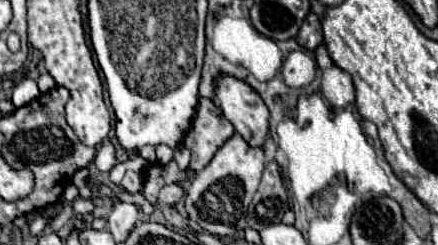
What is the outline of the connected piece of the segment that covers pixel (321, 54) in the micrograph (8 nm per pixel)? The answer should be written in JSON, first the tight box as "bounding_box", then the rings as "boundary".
{"bounding_box":[315,45,333,71],"boundary":[[[321,45],[321,47],[315,49],[315,61],[317,61],[317,65],[319,65],[321,71],[325,71],[325,69],[329,69],[329,67],[333,65],[333,61],[331,61],[331,57],[329,57],[329,53],[327,53],[327,49],[325,49],[325,45]]]}

